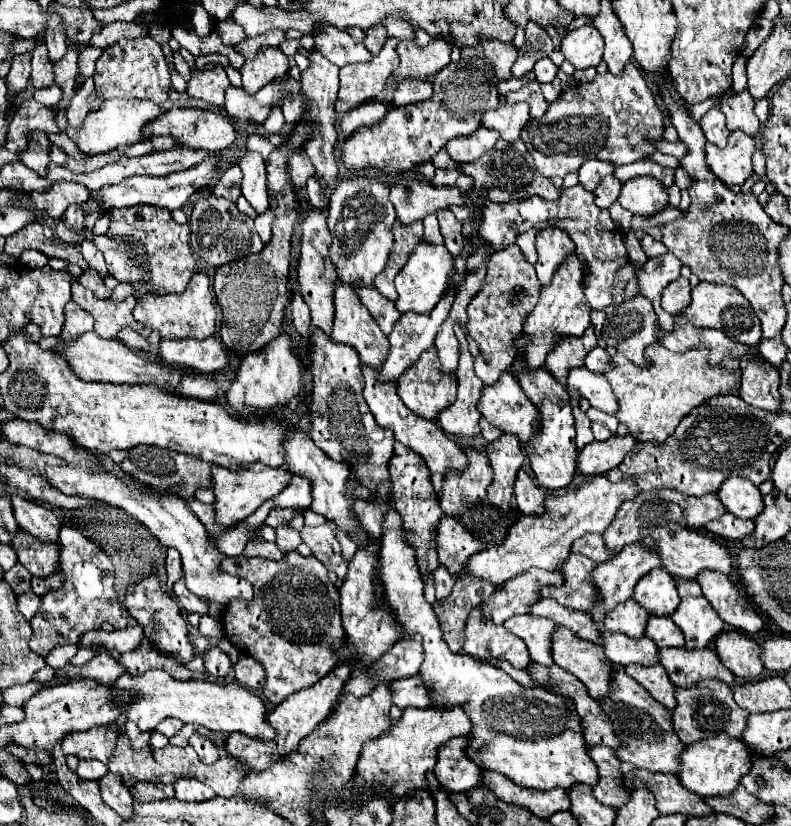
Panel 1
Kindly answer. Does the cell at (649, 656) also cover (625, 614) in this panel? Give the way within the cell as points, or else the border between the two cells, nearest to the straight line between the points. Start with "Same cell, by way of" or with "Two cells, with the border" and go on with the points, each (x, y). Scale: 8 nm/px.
Two cells, with the border (603, 631), (620, 632), (621, 634), (636, 639), (642, 638), (645, 635)

